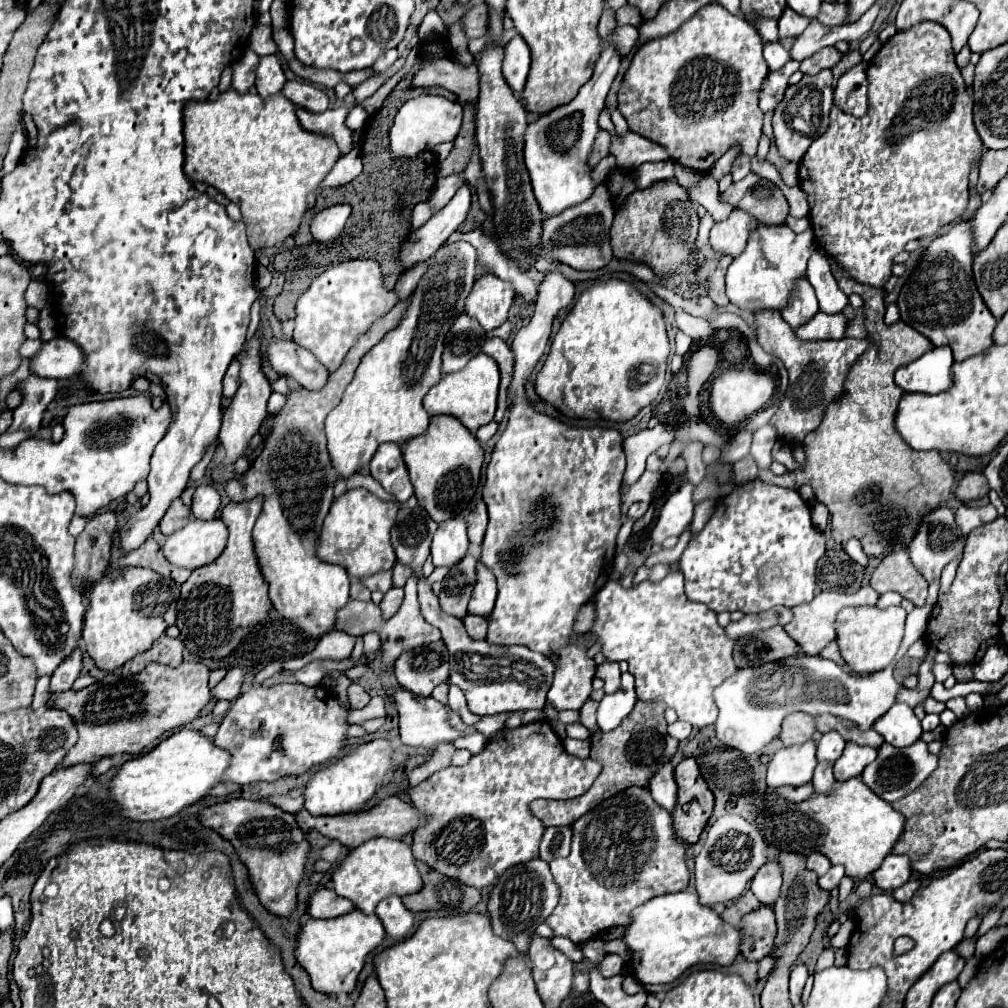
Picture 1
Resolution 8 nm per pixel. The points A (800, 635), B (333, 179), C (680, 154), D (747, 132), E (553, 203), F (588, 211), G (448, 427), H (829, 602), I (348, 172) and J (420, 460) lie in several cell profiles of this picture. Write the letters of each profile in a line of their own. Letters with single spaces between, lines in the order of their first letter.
A H
B I
C D
E
F
G J

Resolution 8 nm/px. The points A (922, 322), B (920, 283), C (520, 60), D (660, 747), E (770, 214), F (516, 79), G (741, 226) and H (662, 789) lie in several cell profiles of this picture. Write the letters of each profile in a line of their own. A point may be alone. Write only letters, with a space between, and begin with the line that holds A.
A B
C F
D
E
G
H

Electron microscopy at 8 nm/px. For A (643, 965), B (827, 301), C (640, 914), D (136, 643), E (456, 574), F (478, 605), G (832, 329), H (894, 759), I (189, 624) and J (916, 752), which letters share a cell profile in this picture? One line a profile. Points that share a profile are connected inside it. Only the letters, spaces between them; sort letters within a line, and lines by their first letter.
A C
B
D
E
F
G
H J
I

